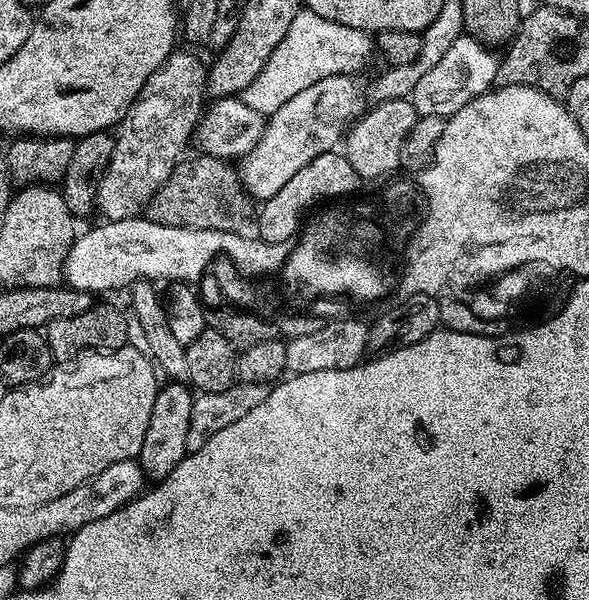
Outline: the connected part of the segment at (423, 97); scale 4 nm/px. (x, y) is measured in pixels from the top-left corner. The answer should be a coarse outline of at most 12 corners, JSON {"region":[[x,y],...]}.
{"region":[[461,35],[414,87],[421,117],[453,117],[493,88],[498,57]]}

